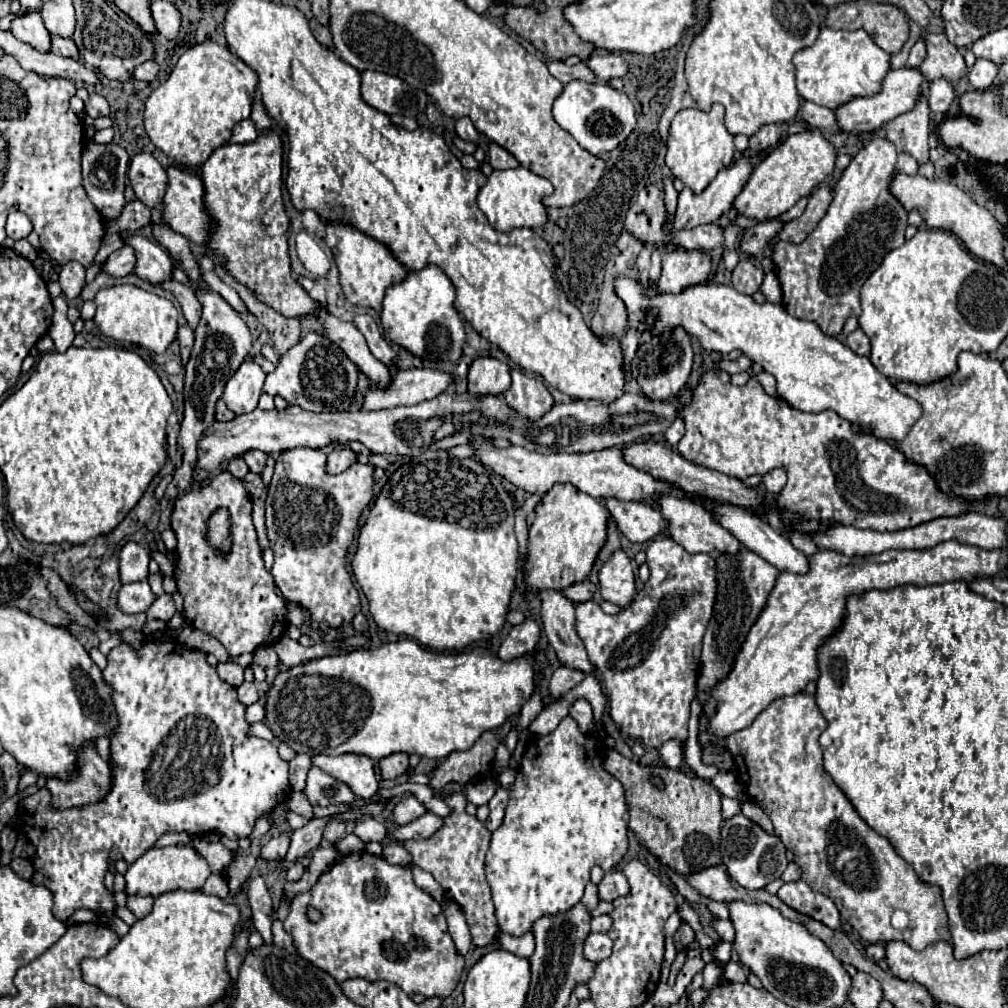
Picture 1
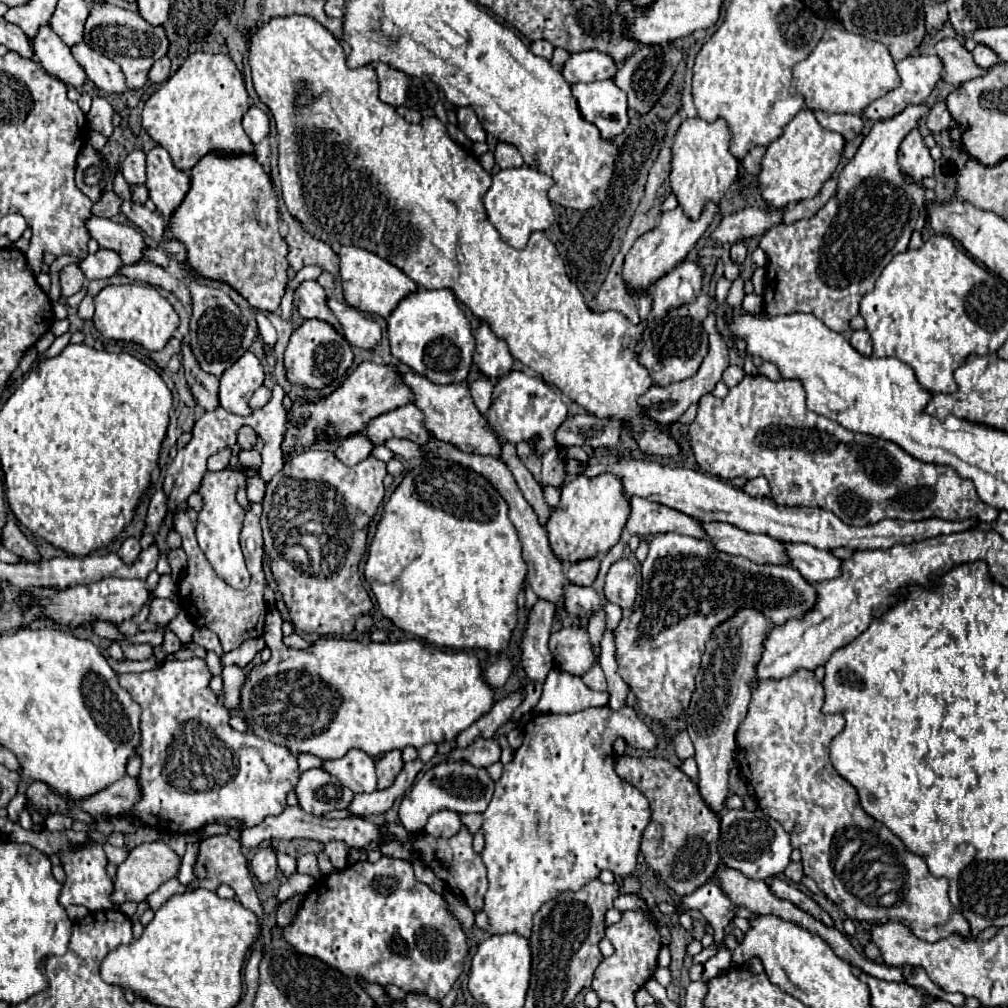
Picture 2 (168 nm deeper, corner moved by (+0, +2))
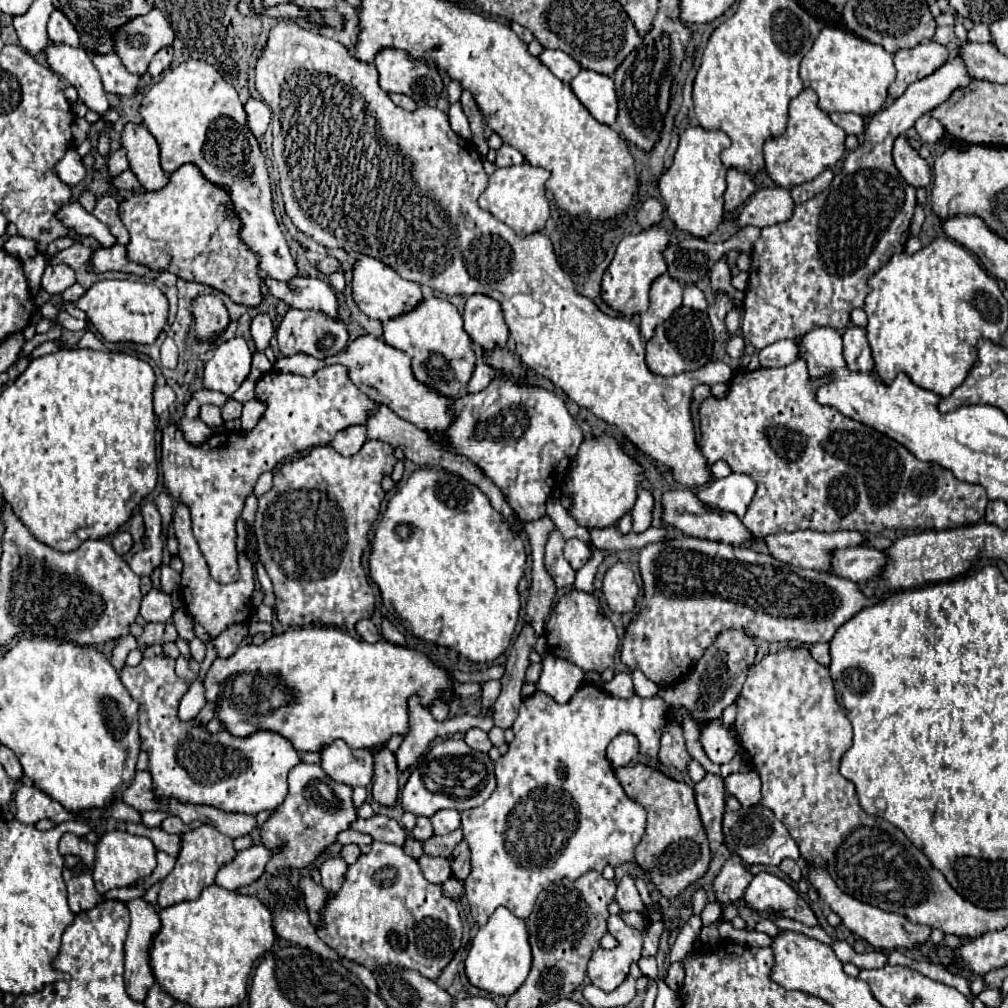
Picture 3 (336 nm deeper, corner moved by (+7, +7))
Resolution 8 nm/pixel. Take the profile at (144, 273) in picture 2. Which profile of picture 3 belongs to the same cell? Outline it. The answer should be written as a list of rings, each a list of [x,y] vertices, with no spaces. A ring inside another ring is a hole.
[[[114,245],[114,247],[104,247],[104,249],[96,249],[90,255],[90,271],[94,273],[104,273],[104,271],[128,271],[128,273],[138,273],[142,275],[146,281],[154,281],[158,277],[158,271],[150,271],[144,265],[134,265],[128,261],[126,257],[126,247],[122,245]]]

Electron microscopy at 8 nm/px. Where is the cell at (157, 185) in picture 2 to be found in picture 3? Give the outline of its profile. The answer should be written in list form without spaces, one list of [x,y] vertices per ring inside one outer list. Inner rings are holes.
[[[126,123],[120,143],[126,149],[130,169],[146,191],[162,189],[168,183],[168,175],[160,167],[158,143],[144,125]]]

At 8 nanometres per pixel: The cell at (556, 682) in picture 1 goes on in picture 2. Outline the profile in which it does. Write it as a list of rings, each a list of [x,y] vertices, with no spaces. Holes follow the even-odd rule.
[[[579,626],[563,628],[551,634],[549,648],[555,658],[555,666],[561,672],[569,672],[573,676],[583,676],[595,662],[589,636]]]

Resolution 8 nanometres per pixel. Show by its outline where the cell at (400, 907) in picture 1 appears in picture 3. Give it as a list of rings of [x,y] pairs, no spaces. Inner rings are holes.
[[[374,841],[370,853],[360,855],[358,861],[348,867],[340,893],[328,899],[324,921],[326,925],[318,929],[318,937],[338,955],[352,959],[368,969],[386,963],[414,969],[426,979],[436,979],[442,969],[452,961],[462,943],[462,919],[458,915],[456,901],[442,893],[442,885],[426,881],[418,861],[406,855],[402,847],[382,841]]]

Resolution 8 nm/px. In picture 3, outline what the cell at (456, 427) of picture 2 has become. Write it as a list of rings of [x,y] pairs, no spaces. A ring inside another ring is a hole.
[[[360,335],[354,341],[350,341],[342,353],[338,353],[334,357],[326,357],[326,359],[316,359],[316,357],[310,357],[304,353],[298,353],[294,357],[282,357],[276,361],[276,369],[282,373],[296,373],[296,375],[310,377],[318,369],[322,369],[326,365],[334,365],[334,363],[344,365],[348,369],[350,381],[362,393],[366,393],[366,397],[370,397],[382,405],[388,405],[396,415],[414,423],[416,427],[444,431],[452,423],[452,413],[450,413],[452,401],[438,395],[434,389],[426,387],[424,383],[418,383],[412,375],[410,357],[406,353],[402,353],[400,349],[386,345],[384,339],[376,339],[374,335]]]

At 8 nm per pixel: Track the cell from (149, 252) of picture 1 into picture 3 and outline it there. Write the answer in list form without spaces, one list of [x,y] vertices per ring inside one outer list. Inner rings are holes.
[[[78,201],[62,205],[58,209],[58,219],[68,227],[74,229],[78,235],[90,235],[102,243],[102,247],[112,247],[116,239],[110,235],[110,229],[98,221],[92,213],[88,213]]]

